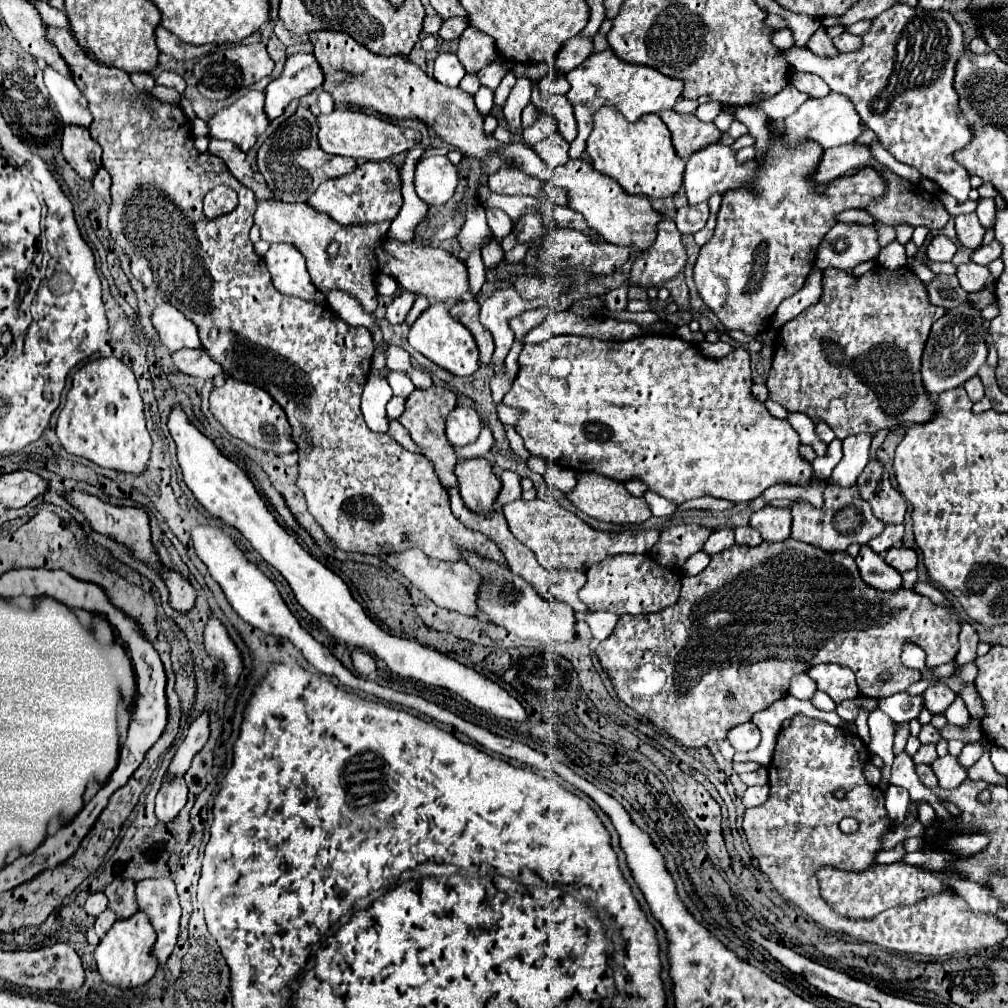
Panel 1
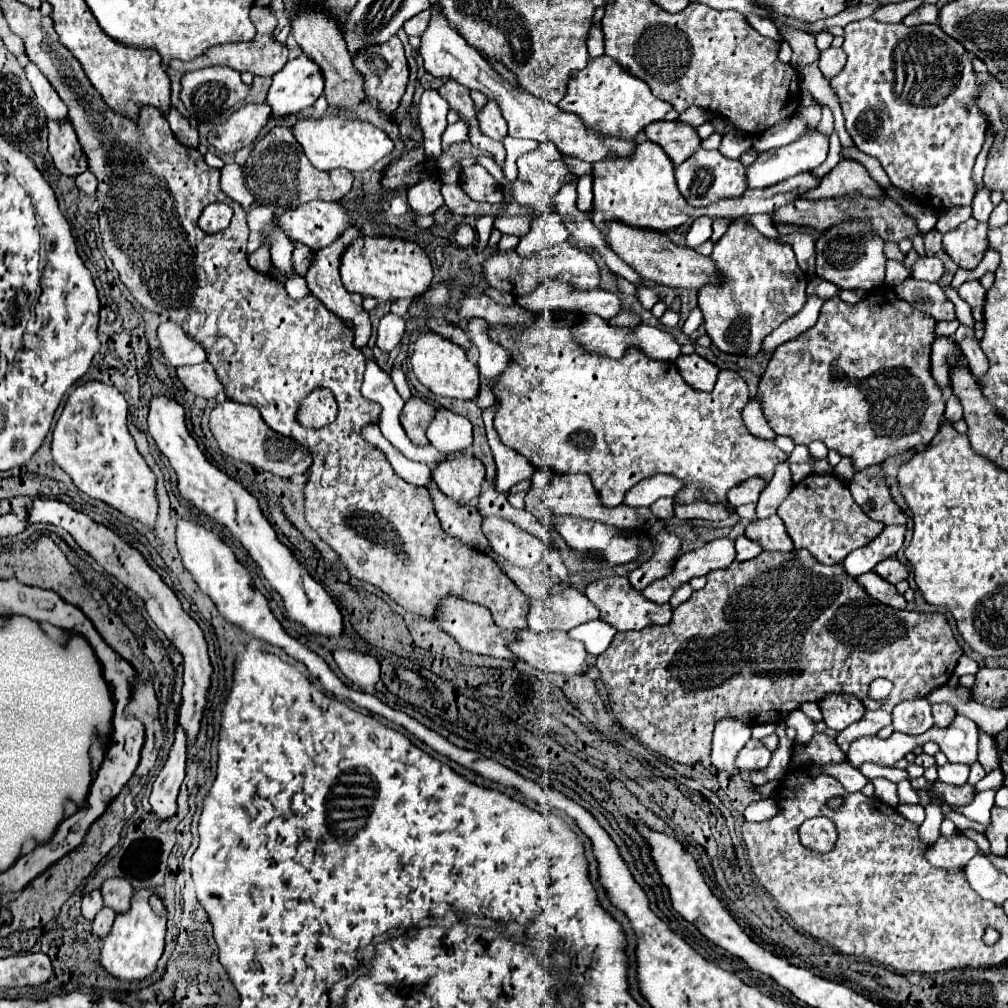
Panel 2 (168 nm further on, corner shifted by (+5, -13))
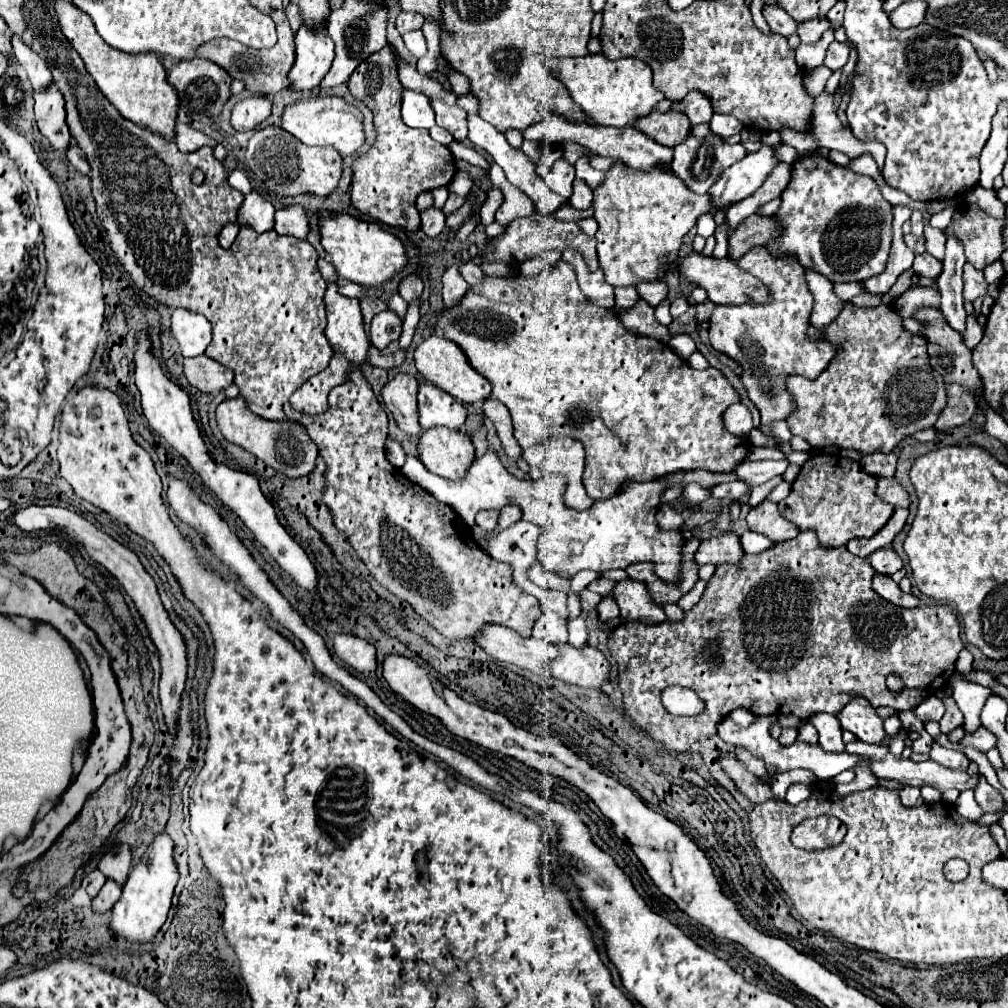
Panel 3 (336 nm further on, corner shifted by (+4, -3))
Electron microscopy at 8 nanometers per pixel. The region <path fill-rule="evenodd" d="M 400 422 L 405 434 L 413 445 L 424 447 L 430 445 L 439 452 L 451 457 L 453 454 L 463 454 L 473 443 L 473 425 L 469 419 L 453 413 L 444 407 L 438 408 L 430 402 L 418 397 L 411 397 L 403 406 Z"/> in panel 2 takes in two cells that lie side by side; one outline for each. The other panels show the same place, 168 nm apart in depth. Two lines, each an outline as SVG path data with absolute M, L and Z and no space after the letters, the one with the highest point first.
M411 397L403 406L400 422L405 434L413 445L424 447L430 445L427 429L438 411L438 406L418 397Z
M444 407L438 408L426 434L431 446L449 457L463 454L474 440L471 421Z

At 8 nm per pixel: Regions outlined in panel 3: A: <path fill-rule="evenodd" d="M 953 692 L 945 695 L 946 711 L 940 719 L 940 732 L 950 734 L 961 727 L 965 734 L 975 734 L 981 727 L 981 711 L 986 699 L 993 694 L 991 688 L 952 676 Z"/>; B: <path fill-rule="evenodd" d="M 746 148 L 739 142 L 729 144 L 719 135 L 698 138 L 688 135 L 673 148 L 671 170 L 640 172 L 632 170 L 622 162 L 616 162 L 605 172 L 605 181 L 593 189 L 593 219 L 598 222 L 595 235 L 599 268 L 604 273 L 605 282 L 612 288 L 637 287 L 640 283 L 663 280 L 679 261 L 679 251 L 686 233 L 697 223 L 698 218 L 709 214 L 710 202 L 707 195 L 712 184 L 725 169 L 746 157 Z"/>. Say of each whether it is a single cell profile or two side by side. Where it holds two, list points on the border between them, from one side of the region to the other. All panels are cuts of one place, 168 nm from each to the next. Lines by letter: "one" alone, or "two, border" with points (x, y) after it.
A: two, border (950, 694), (963, 717), (961, 726)
B: two, border (671, 169), (689, 189), (698, 194), (706, 194)

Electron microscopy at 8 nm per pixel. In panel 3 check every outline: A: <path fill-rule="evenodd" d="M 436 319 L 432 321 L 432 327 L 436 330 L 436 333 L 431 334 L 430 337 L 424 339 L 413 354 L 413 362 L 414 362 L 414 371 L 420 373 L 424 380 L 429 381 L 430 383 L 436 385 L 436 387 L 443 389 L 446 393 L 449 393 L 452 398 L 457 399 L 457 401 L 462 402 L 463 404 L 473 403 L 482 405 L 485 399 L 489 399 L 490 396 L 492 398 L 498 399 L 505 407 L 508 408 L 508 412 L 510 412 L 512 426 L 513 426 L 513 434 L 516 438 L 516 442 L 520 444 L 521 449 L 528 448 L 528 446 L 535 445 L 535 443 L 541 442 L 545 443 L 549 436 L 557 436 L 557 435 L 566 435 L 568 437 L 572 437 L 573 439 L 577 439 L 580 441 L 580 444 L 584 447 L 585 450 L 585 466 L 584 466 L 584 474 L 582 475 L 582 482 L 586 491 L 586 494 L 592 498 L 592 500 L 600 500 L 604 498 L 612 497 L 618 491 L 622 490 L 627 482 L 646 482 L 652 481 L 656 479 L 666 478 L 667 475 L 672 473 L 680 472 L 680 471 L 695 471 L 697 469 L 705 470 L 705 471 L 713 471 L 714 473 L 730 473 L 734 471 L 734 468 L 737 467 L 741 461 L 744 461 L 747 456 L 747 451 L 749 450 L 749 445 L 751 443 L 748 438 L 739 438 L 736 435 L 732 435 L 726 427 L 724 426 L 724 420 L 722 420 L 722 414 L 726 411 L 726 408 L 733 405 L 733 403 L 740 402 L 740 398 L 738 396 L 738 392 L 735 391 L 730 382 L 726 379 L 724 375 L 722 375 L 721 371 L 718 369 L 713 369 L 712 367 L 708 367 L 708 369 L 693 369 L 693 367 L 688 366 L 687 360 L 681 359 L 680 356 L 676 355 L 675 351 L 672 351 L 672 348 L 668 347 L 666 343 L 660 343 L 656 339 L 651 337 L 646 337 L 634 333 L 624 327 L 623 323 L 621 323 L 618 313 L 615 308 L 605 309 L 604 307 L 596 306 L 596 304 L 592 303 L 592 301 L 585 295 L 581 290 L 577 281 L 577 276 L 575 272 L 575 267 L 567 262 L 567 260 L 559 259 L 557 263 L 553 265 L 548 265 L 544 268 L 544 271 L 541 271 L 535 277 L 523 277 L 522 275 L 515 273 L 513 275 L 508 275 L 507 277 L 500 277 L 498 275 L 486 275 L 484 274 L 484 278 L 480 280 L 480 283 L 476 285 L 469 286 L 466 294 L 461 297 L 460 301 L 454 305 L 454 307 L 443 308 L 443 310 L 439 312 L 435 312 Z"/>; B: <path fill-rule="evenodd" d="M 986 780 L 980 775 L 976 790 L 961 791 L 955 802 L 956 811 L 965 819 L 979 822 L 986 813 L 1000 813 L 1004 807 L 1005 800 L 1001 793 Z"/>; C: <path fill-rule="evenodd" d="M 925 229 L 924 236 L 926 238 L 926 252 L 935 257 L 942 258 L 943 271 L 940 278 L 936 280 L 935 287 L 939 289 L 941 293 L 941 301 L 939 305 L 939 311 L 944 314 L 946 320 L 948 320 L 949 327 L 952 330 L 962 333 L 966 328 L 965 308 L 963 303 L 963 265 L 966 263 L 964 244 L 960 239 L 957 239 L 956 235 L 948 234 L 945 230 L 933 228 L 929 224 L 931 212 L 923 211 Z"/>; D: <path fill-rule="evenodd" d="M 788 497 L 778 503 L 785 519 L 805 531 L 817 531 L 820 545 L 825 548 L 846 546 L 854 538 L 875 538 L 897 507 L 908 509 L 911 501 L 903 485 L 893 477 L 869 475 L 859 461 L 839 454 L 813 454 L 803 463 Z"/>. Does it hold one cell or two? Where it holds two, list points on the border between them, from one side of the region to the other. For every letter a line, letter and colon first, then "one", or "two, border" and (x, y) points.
A: two, border (436, 333), (439, 332), (451, 340), (462, 351), (467, 362), (489, 383), (491, 395)
B: two, border (974, 790), (975, 802), (983, 810), (984, 814)
C: two, border (945, 231), (944, 254), (942, 257)
D: two, border (877, 477), (875, 493), (894, 508)

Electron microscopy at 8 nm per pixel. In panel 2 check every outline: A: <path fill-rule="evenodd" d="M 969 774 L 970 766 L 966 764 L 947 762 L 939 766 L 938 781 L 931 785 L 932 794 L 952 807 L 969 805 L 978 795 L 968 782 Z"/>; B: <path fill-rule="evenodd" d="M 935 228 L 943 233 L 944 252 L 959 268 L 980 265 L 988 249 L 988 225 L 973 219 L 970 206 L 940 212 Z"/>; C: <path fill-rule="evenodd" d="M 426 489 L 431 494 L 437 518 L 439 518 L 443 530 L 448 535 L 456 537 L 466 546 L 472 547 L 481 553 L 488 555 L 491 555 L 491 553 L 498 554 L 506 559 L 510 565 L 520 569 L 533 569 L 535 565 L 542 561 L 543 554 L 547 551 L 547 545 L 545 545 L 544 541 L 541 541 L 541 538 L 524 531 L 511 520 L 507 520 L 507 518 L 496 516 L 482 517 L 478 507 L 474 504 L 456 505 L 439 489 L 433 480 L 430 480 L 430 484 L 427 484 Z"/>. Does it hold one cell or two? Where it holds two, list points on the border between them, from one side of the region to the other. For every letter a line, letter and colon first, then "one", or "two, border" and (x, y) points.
A: two, border (938, 781), (955, 785), (968, 782)
B: two, border (971, 217), (957, 226), (943, 234)
C: two, border (483, 517), (481, 523), (482, 533), (487, 539), (492, 552)

